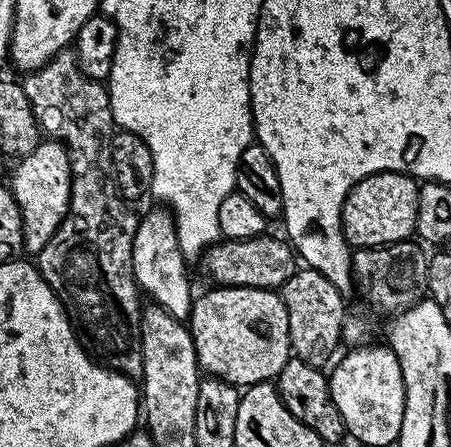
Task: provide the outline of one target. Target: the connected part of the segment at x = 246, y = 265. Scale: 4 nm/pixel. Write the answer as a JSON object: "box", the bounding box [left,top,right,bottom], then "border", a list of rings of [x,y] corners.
{"box":[202,233,298,291],"border":[[[265,233],[249,239],[224,239],[214,243],[202,256],[204,271],[213,279],[213,284],[222,287],[257,287],[267,291],[279,289],[298,270],[296,252],[281,239]]]}

